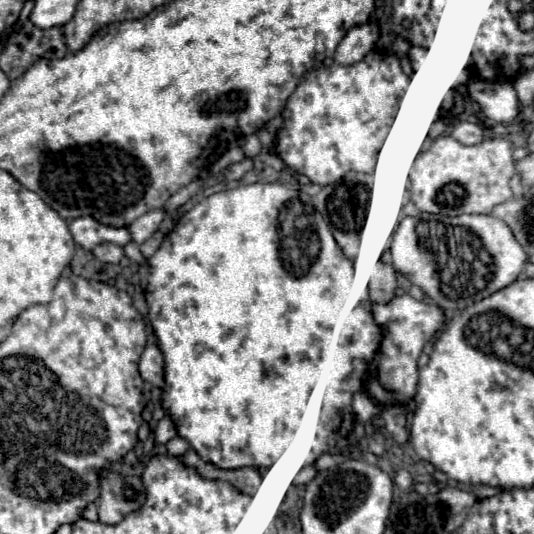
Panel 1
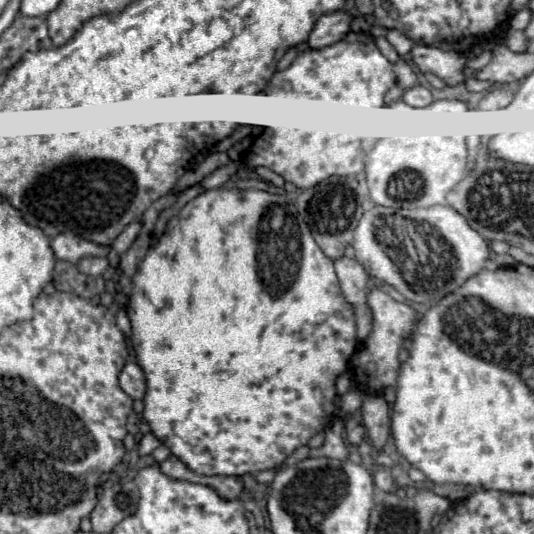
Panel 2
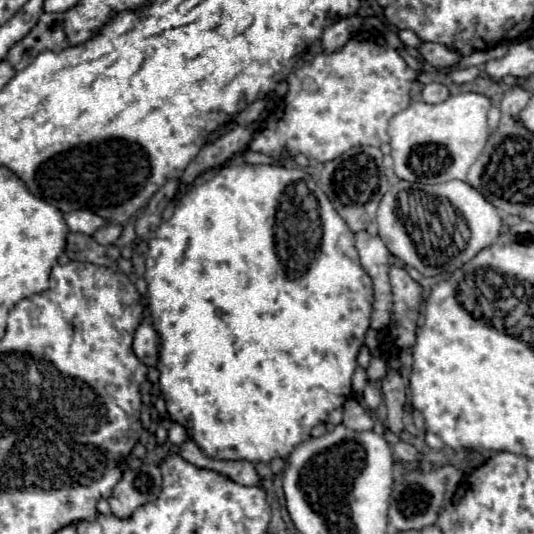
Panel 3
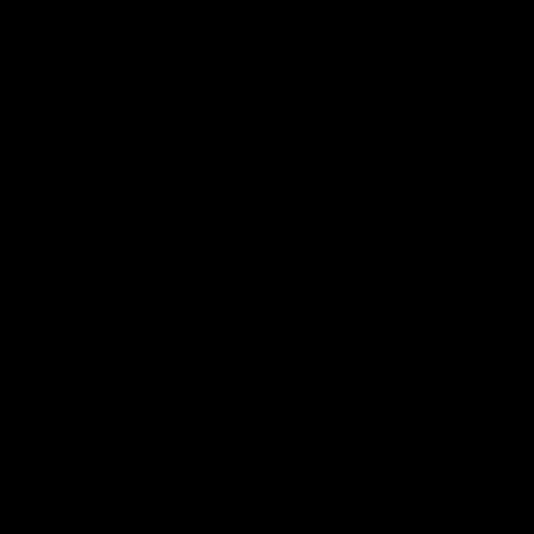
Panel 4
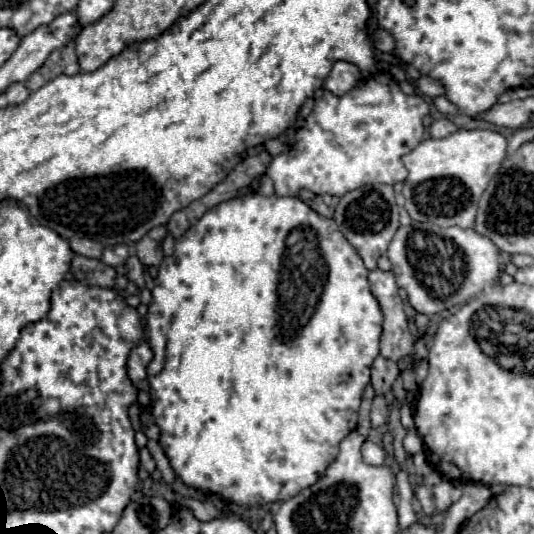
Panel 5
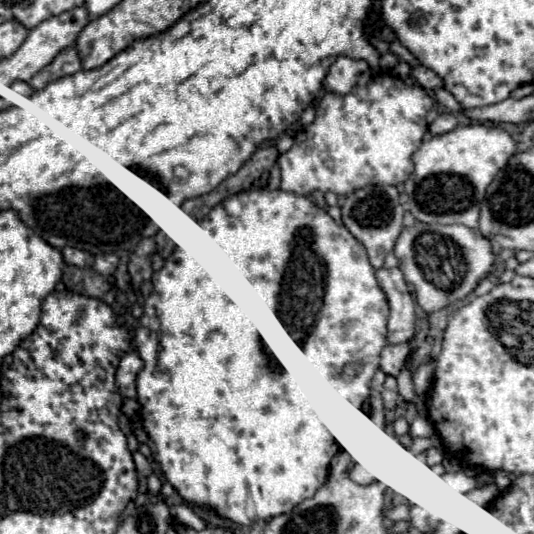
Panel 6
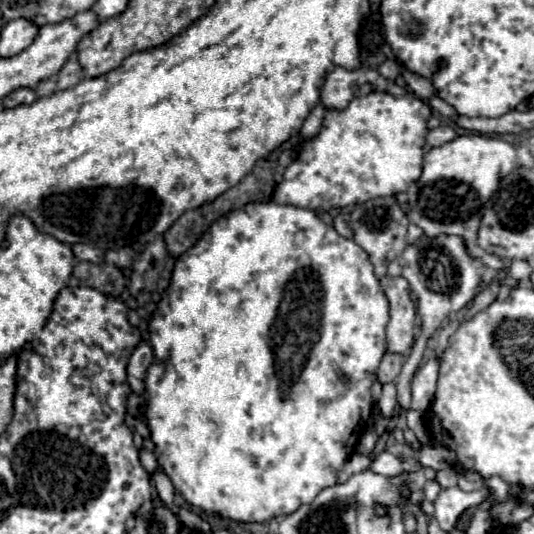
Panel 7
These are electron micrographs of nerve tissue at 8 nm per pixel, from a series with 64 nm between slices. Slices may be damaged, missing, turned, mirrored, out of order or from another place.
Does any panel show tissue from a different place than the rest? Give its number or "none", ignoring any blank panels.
none

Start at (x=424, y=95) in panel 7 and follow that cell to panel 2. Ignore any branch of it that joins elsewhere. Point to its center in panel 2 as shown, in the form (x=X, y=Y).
(x=449, y=67)

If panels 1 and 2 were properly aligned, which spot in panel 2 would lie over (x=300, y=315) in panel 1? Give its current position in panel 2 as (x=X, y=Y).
(x=279, y=322)

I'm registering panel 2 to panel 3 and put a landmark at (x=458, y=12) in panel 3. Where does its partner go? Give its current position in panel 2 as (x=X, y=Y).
(x=441, y=19)

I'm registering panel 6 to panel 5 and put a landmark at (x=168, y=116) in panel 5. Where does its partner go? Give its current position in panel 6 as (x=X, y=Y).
(x=176, y=107)

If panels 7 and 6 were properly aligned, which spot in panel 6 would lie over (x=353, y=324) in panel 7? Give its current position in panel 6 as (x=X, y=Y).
(x=352, y=315)

